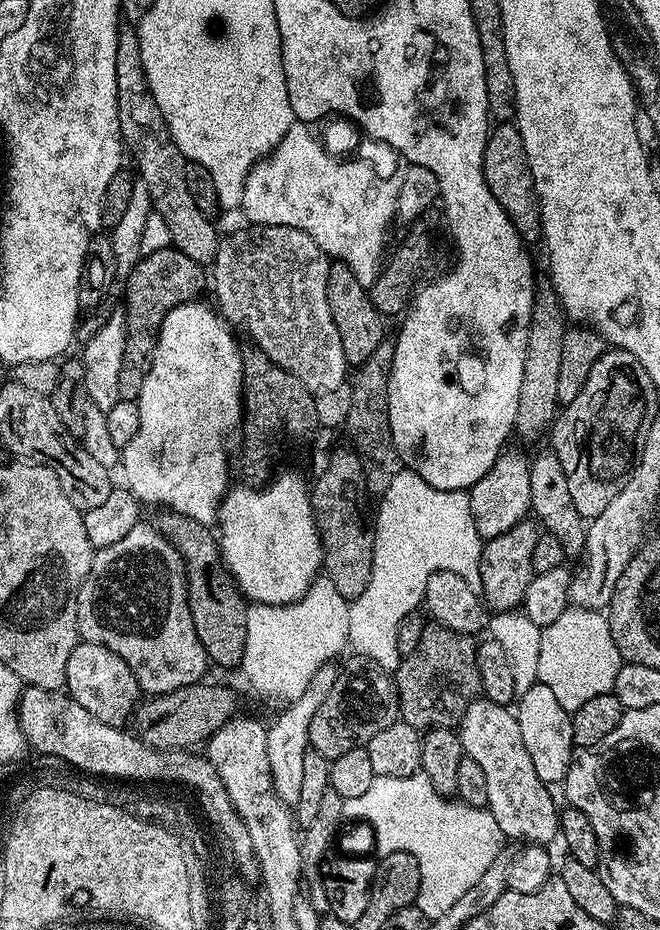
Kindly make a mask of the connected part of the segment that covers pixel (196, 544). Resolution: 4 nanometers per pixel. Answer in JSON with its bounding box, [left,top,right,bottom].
[154,510,249,668]

